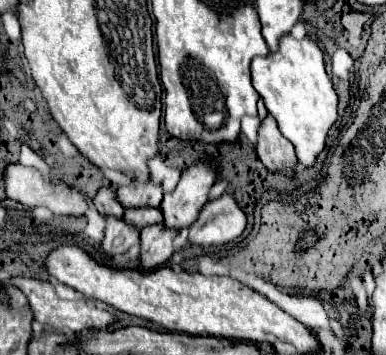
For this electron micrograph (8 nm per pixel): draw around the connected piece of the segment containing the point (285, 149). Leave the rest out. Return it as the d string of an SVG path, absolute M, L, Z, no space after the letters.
M267 115L265 121L261 121L257 155L269 171L283 171L287 177L295 175L295 167L299 163L295 147L287 137L283 137L271 115Z

